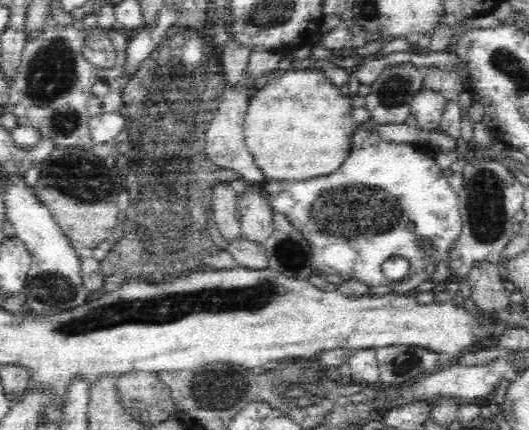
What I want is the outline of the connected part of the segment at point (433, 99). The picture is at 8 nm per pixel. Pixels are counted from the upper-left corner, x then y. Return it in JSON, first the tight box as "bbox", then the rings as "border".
{"bbox":[411,88,446,130],"border":[[[422,88],[411,101],[411,115],[421,128],[438,130],[446,105],[445,97],[431,89]]]}

